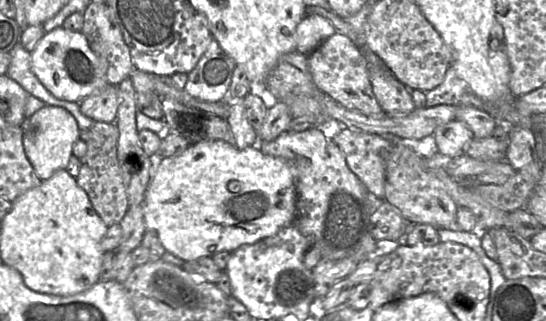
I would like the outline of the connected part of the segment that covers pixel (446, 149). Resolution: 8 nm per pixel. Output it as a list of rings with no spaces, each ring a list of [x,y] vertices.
[[[452,120],[441,125],[433,132],[440,154],[455,158],[464,154],[464,148],[473,138],[473,132],[460,120]]]

